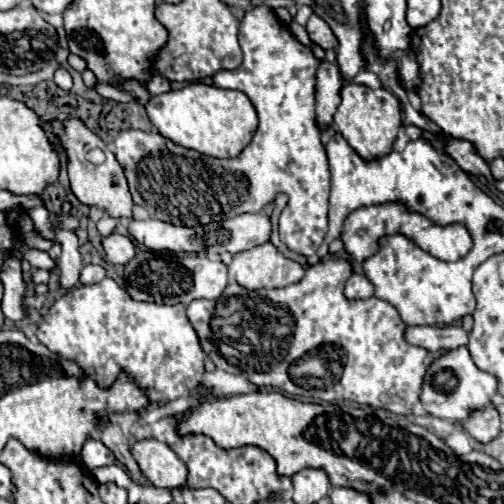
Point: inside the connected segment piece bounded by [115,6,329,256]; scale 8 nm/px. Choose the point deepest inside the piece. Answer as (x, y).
(177, 185)

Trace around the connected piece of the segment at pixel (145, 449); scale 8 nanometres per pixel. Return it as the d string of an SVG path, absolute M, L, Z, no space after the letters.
M139 440L131 446L133 458L137 460L145 478L157 488L179 488L187 484L187 466L185 462L163 442L159 440Z

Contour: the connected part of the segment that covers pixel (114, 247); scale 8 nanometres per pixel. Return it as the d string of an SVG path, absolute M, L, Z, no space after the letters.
M111 234L103 238L103 250L105 250L105 260L109 264L127 264L131 256L135 256L135 246L127 236L121 234Z

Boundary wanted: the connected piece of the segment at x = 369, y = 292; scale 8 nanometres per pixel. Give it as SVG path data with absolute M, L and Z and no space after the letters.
M353 274L347 280L345 296L349 300L365 300L365 298L371 298L373 296L373 284L367 280L365 274Z

